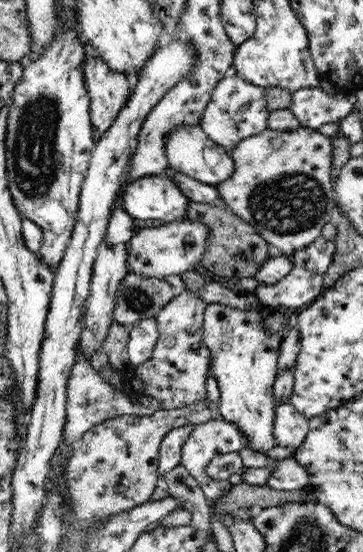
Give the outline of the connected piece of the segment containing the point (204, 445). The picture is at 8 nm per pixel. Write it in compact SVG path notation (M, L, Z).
M213 418L205 423L195 424L193 430L189 432L189 436L185 438L185 442L181 446L180 465L189 472L189 475L195 478L195 482L199 484L199 488L203 492L206 501L209 503L221 499L221 495L229 493L229 482L215 481L213 477L205 475L205 466L207 462L215 456L223 455L229 452L239 451L247 445L245 434L237 428L237 426L220 418Z

